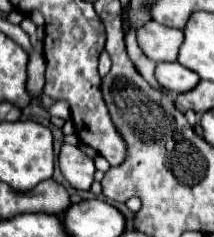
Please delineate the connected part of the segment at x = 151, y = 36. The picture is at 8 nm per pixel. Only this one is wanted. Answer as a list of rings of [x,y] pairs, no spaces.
[[[154,20],[148,22],[148,26],[144,26],[144,30],[140,30],[140,34],[138,34],[138,46],[156,64],[176,62],[182,44],[184,44],[182,30],[168,28]]]

